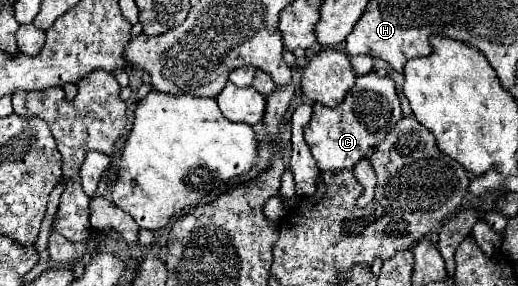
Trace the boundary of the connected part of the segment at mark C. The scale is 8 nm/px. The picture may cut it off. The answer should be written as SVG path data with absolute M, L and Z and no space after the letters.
M375 73L357 77L353 91L349 91L339 107L329 108L315 103L312 110L311 121L305 127L305 143L323 173L353 171L353 167L369 157L401 119L395 83L389 77L377 77Z

